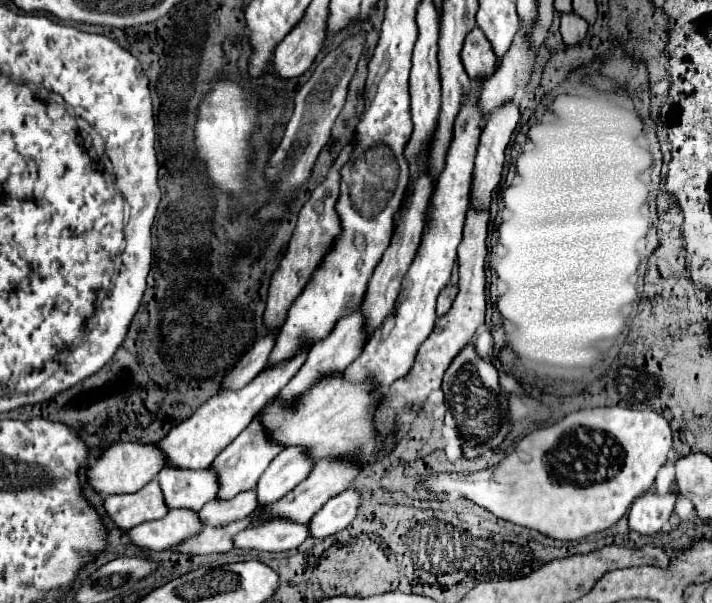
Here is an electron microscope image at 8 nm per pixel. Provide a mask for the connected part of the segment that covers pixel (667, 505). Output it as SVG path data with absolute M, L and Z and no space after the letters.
M650 491L650 493L638 497L628 513L630 529L640 535L654 535L654 533L662 531L672 515L674 503L676 503L674 493L658 497Z

